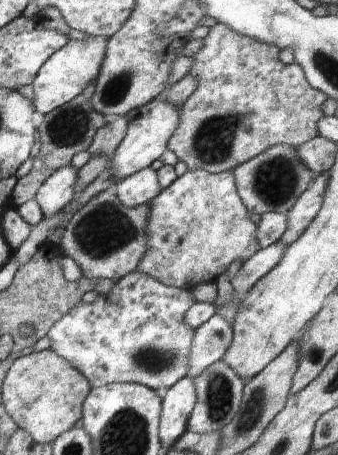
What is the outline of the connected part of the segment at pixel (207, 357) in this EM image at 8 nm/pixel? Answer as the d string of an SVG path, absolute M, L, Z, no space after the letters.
M218 313L212 315L195 331L189 359L190 371L187 374L192 379L204 372L206 367L222 360L232 343L232 337L234 337L233 327Z

